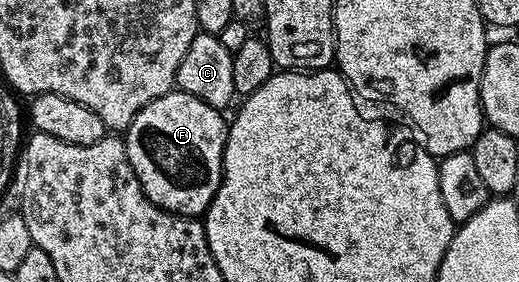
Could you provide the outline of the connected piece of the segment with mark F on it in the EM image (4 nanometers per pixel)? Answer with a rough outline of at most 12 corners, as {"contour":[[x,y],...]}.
{"contour":[[176,89],[125,132],[153,205],[206,212],[223,179],[220,108]]}

